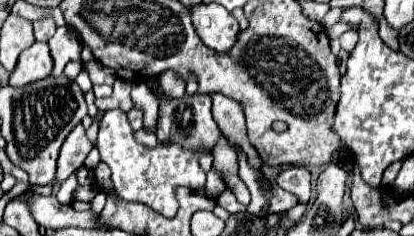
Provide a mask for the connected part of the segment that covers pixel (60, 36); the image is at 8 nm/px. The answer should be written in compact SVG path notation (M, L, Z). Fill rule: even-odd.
M58 28L56 34L48 40L48 46L52 50L52 58L54 58L54 70L52 76L60 76L64 66L70 60L80 60L80 52L82 52L82 40L76 34L74 28Z

